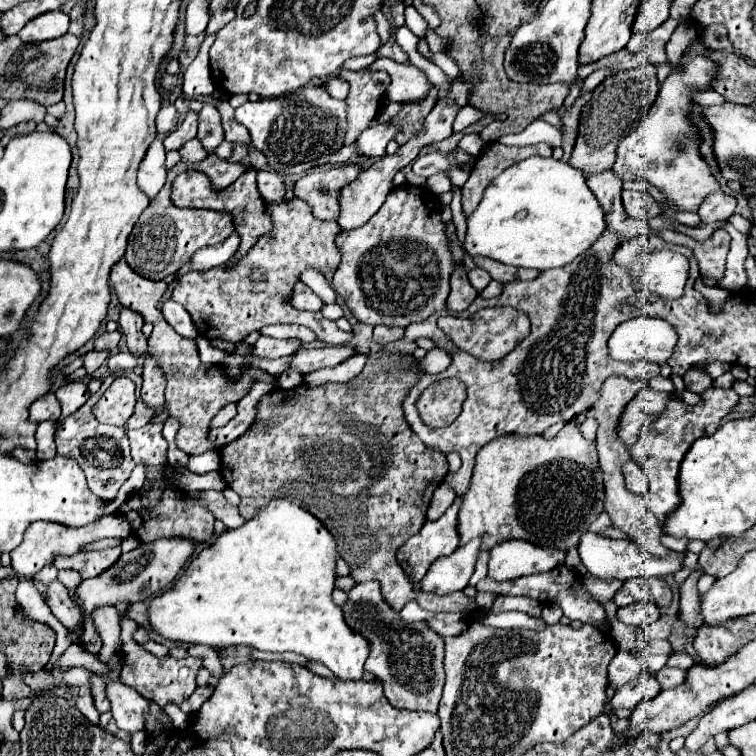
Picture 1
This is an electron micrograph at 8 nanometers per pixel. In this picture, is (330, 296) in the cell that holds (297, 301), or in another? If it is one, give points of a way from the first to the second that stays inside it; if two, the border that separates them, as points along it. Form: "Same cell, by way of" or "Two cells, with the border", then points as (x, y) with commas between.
Two cells, with the border (301, 281), (310, 287), (325, 304)

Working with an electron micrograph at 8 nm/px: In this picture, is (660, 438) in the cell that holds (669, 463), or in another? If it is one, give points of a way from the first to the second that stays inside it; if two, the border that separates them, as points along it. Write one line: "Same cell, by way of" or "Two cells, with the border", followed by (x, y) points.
Same cell, by way of (658, 454)

